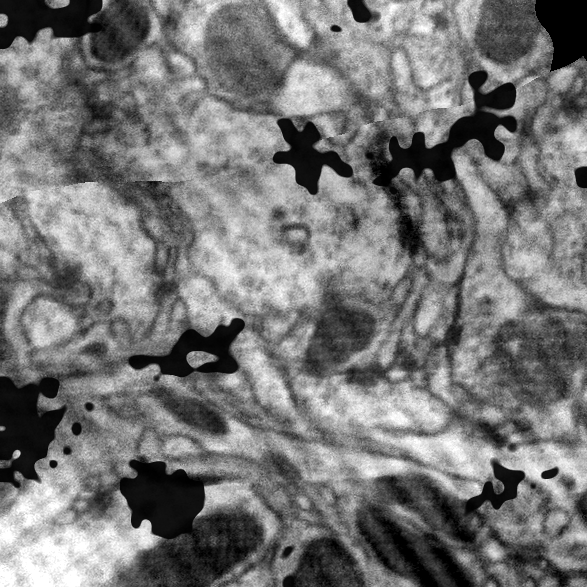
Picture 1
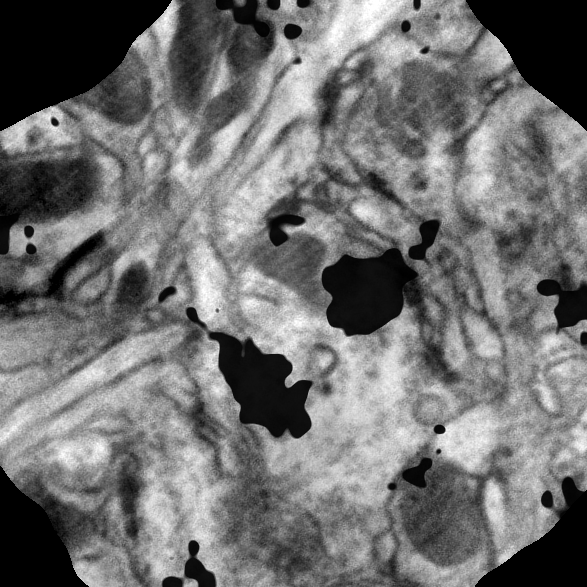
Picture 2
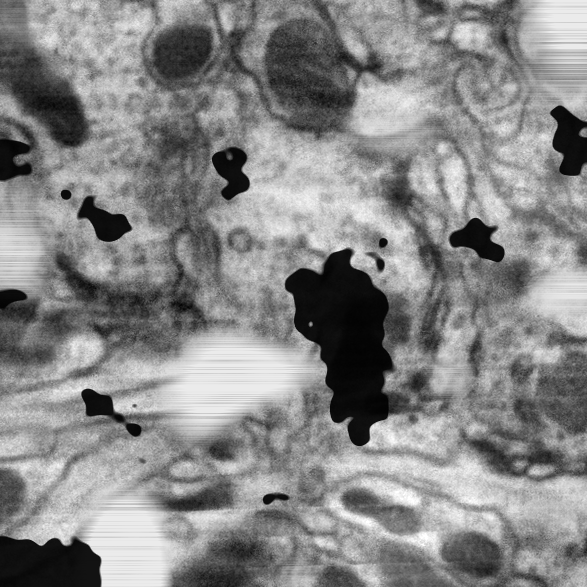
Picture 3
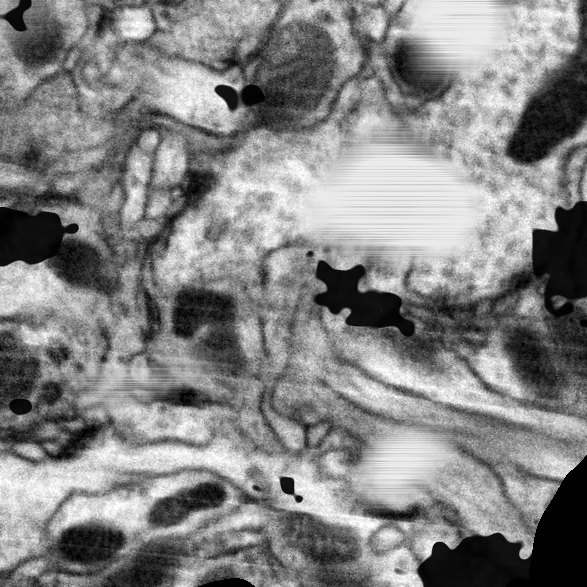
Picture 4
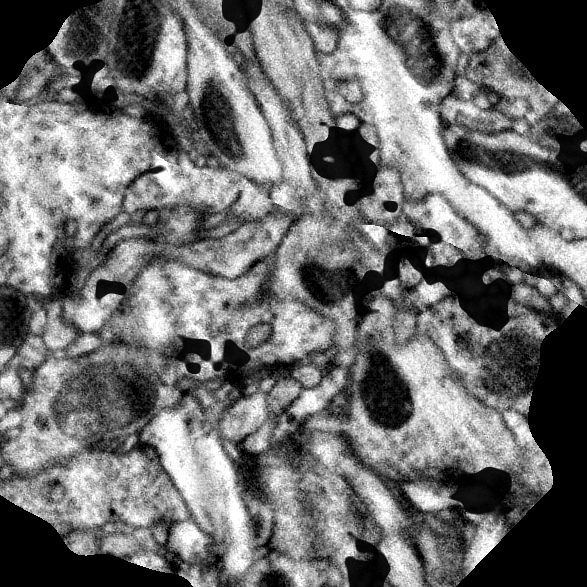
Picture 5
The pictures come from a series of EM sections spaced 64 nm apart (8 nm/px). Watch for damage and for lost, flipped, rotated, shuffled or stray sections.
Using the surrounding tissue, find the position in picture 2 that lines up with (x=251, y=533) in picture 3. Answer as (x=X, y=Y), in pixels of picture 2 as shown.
(x=97, y=199)

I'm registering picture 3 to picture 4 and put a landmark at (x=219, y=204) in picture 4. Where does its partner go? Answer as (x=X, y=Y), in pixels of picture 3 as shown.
(x=371, y=210)

